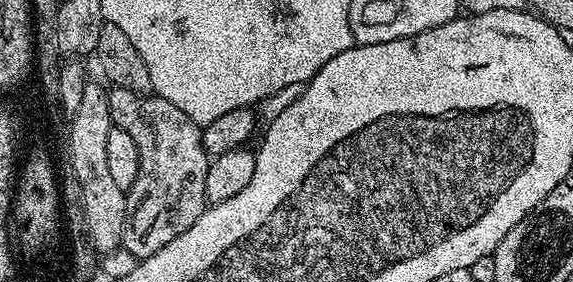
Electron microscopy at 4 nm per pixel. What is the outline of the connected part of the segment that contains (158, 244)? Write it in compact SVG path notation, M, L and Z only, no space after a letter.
M112 86L107 96L112 124L125 129L125 133L133 137L141 156L137 181L133 181L126 191L121 247L138 260L148 259L157 253L157 249L165 249L173 237L181 237L181 233L185 233L185 229L189 229L208 206L205 177L211 159L203 144L200 124L185 117L177 105L169 105L169 101L154 93L140 93L117 86Z

